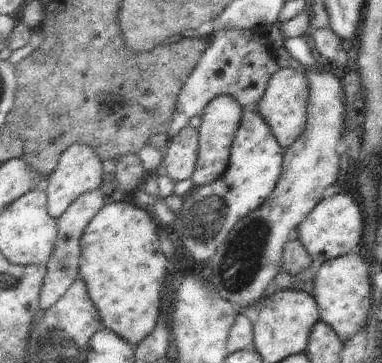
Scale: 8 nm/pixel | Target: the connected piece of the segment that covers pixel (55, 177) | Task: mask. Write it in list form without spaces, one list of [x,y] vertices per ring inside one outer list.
[[[75,143],[69,146],[55,167],[46,178],[43,188],[46,191],[48,213],[58,219],[79,196],[86,192],[93,192],[101,186],[103,176],[103,162],[92,146],[85,143]]]

